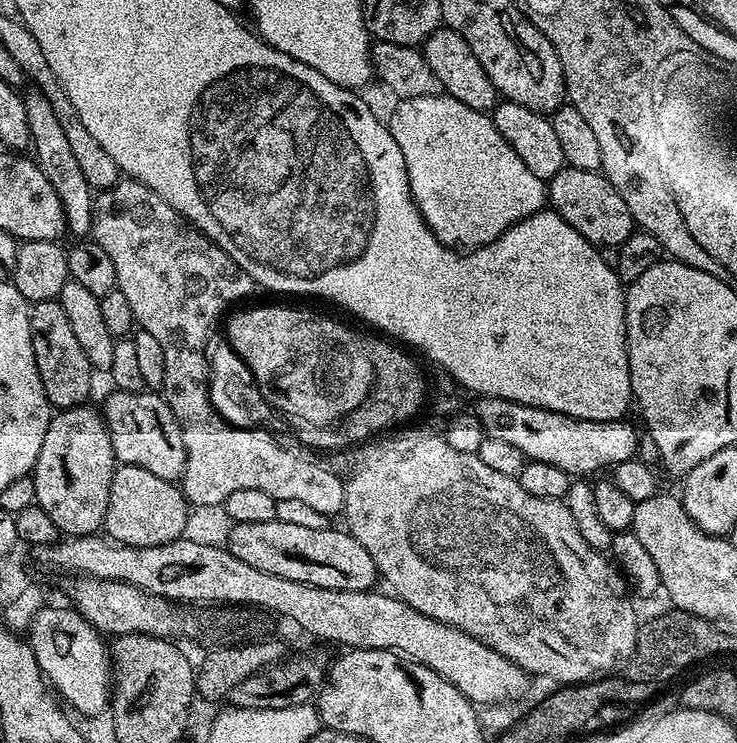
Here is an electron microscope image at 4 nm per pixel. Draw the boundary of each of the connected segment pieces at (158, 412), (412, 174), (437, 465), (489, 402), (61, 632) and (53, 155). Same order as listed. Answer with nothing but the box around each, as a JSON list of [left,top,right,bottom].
[[102,390,186,481],[386,94,545,250],[342,435,638,686],[474,396,636,478],[26,608,110,718],[23,87,94,238]]

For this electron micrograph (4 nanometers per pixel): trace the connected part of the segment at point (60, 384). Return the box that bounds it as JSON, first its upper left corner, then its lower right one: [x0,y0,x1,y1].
[28,299,94,410]

